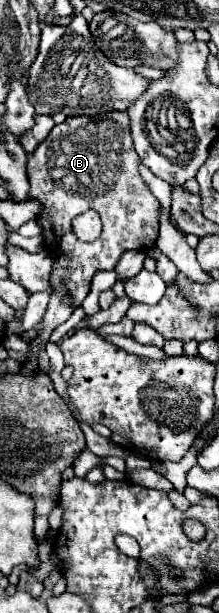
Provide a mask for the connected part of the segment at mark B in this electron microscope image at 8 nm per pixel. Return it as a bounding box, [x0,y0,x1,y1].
[27,110,159,306]

